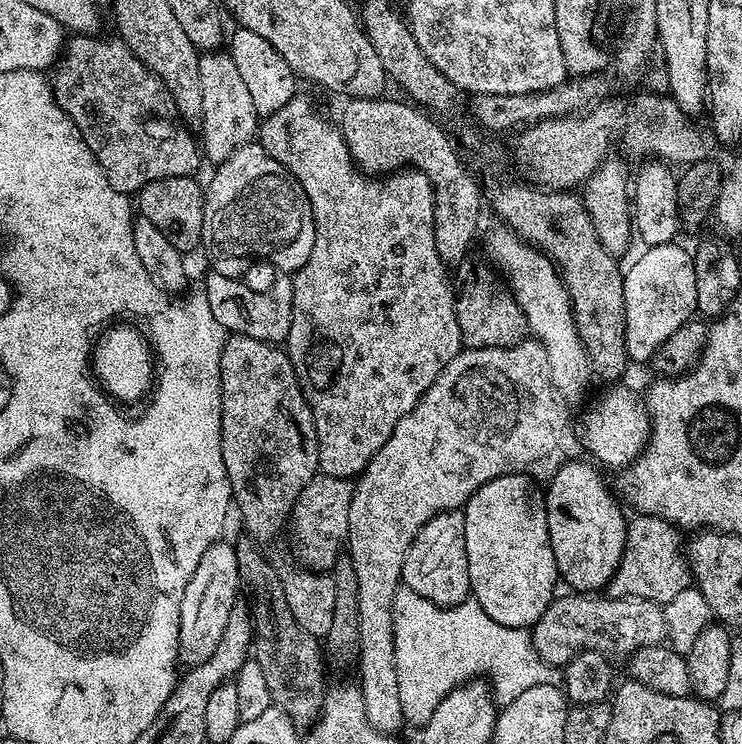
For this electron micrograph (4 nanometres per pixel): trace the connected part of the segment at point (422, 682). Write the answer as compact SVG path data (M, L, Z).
M401 587L398 593L398 667L402 714L409 725L417 726L428 723L450 690L473 678L490 681L500 706L514 702L518 694L534 686L559 685L562 680L561 669L547 664L532 645L529 629L494 622L471 598L458 606L440 608L406 587Z

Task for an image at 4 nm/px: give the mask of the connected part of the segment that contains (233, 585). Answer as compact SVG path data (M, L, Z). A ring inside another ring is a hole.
M212 542L208 549L199 553L198 566L192 570L190 582L186 582L186 590L182 594L182 610L180 611L179 659L188 666L195 666L206 662L210 654L222 642L222 634L226 631L226 622L230 622L230 614L238 606L236 595L242 589L238 558L235 547L231 543L220 544Z

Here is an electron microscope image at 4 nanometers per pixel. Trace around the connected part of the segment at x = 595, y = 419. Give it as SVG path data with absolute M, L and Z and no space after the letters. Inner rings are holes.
M608 386L604 393L580 416L580 440L587 455L601 465L623 470L644 453L652 421L648 418L647 403L632 388ZM601 460L601 461L600 461ZM604 463L604 464L603 464Z

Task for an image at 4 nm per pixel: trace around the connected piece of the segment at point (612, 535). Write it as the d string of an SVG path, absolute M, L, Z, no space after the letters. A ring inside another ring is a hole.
M568 460L553 474L548 488L546 484L544 505L548 511L546 522L559 579L563 583L565 580L573 593L596 594L607 589L618 570L626 546L628 520L613 489L604 485L601 469L584 460Z

